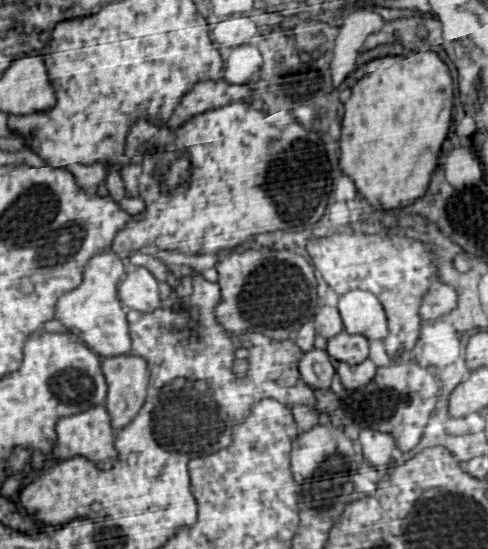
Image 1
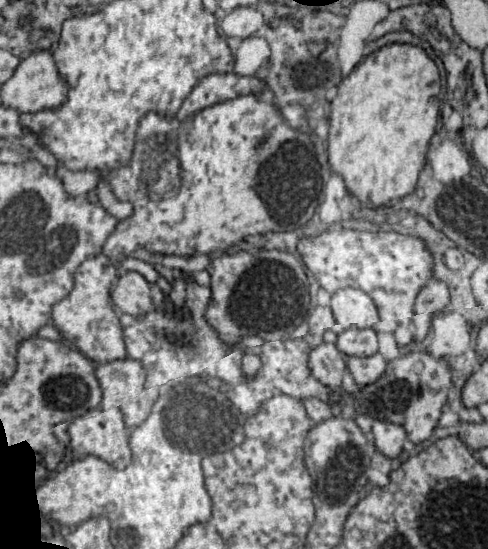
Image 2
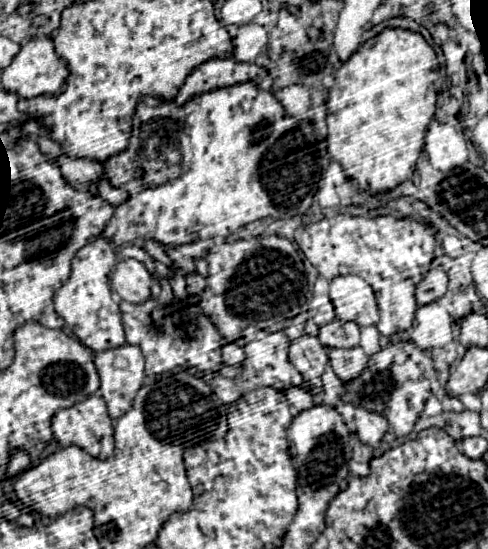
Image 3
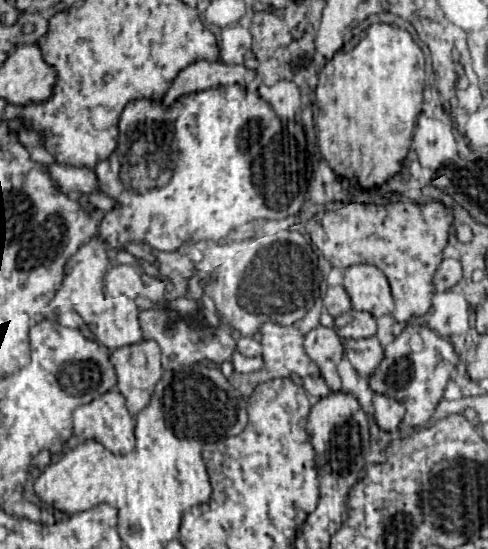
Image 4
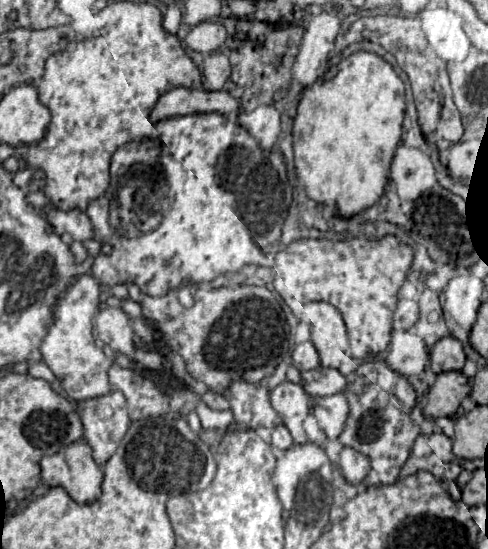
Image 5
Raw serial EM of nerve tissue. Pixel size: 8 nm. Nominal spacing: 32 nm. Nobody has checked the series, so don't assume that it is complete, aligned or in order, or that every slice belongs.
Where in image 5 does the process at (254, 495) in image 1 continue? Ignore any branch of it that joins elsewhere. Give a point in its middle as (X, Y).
(229, 538)

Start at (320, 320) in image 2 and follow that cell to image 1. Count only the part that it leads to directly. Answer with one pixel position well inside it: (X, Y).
(327, 325)

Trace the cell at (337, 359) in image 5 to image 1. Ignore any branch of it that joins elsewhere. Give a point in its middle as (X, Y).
(361, 314)

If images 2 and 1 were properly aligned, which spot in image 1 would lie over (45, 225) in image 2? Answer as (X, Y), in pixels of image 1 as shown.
(55, 218)

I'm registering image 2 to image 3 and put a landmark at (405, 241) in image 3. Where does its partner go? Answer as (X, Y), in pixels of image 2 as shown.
(406, 253)

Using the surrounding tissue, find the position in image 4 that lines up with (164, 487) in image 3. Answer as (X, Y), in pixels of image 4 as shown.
(184, 483)

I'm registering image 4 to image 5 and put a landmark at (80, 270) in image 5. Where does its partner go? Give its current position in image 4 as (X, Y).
(90, 226)

